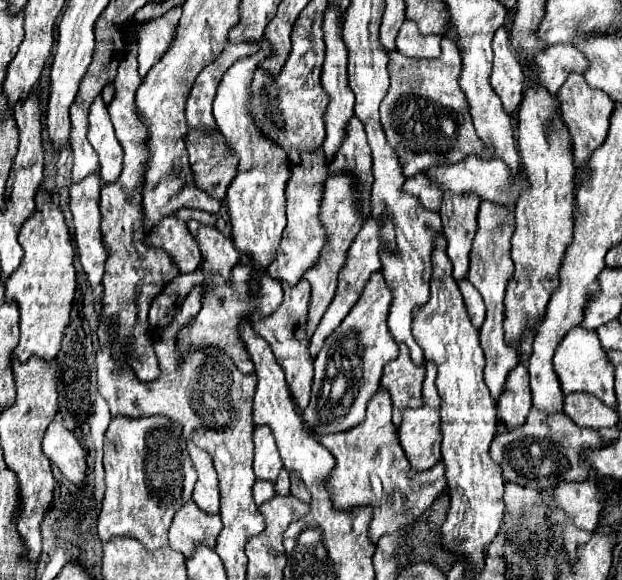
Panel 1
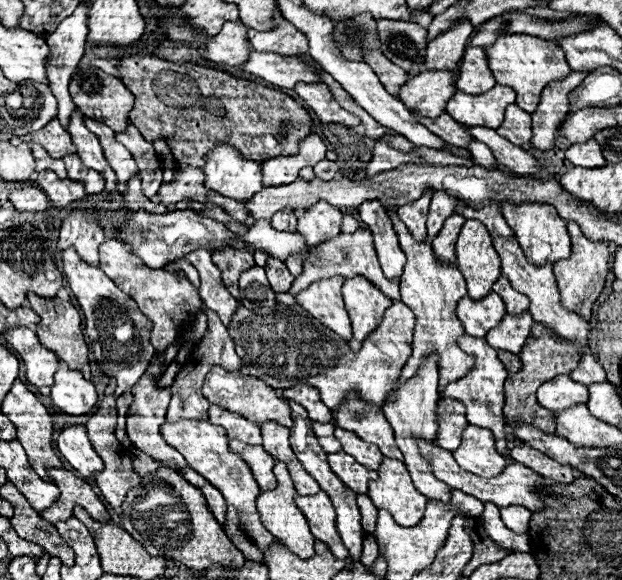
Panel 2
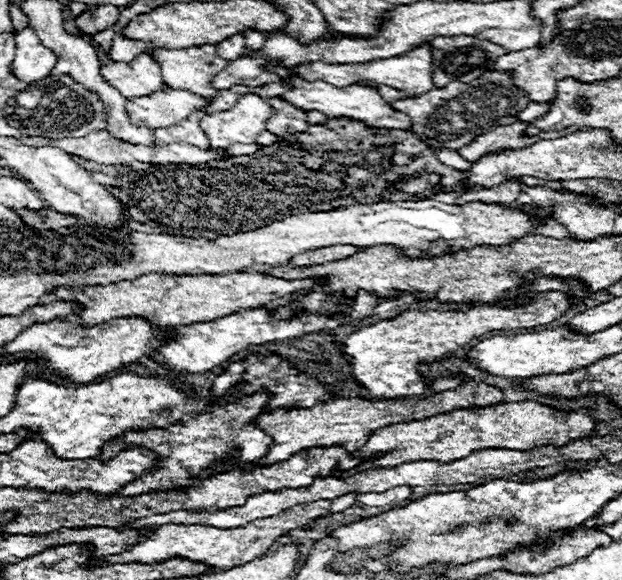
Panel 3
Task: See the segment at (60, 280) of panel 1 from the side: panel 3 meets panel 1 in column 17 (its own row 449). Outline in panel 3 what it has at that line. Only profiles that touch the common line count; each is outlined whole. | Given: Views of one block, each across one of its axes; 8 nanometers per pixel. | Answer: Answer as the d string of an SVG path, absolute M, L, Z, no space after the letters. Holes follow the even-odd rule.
M464 382L454 390L436 392L430 396L408 396L408 398L380 398L370 402L358 402L358 398L338 398L334 402L312 406L312 408L278 408L272 412L264 412L258 418L258 426L264 428L272 438L274 446L270 446L270 454L260 458L260 464L274 464L280 460L290 458L292 454L310 448L310 446L332 446L342 444L348 452L360 450L366 440L380 428L410 422L410 420L424 420L430 416L438 416L444 412L452 412L458 408L470 406L490 406L504 402L504 392L498 386L488 386L486 382Z

